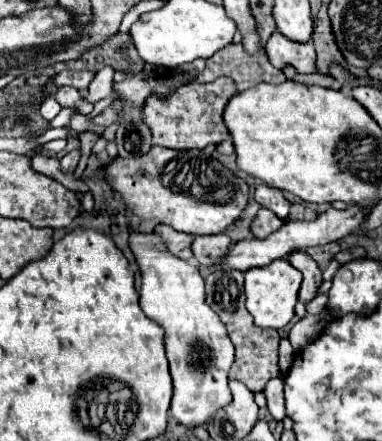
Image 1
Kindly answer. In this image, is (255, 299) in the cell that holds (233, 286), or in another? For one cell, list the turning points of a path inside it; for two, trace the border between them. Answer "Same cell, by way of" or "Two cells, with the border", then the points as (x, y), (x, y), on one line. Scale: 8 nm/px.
Two cells, with the border (244, 273), (245, 305), (248, 312), (253, 316), (254, 324), (260, 328), (278, 331)

